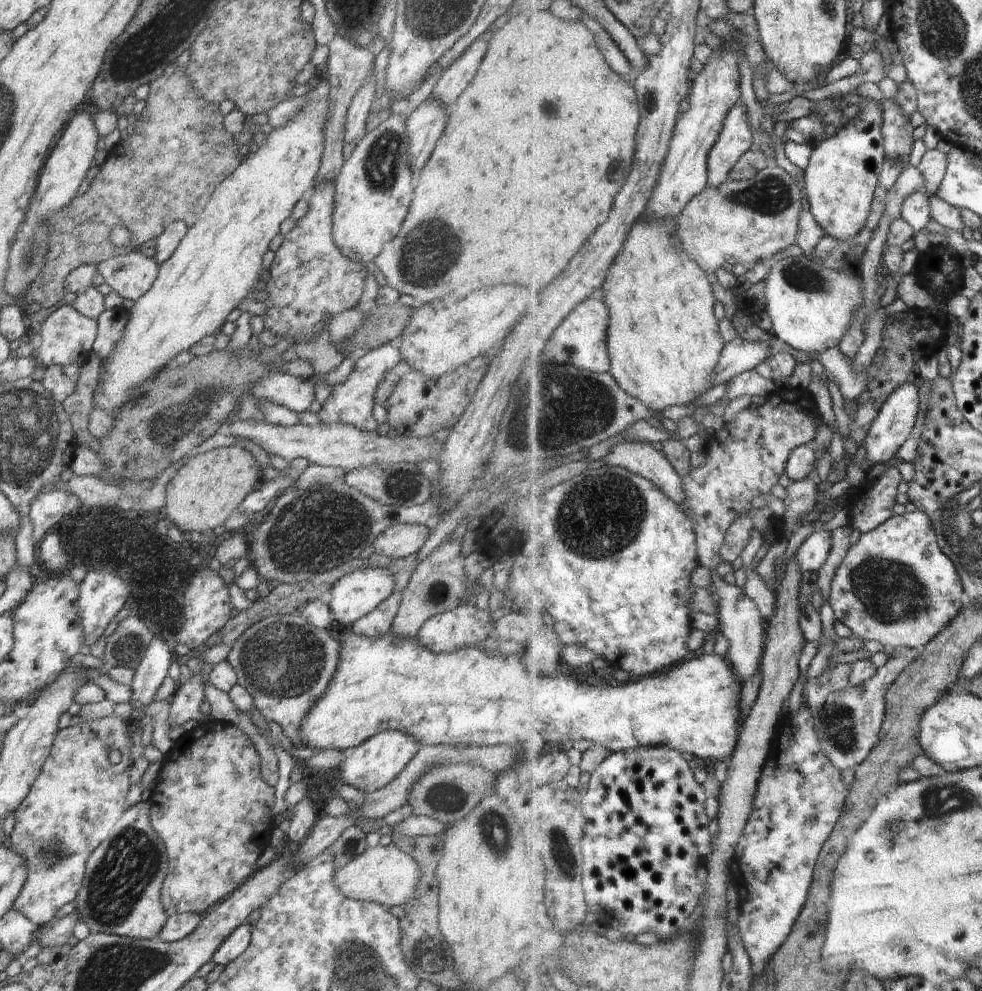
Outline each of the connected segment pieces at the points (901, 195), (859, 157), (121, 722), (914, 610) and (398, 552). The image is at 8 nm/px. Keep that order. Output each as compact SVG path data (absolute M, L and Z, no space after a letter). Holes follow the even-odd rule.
M908 167L908 170L900 176L896 186L890 189L887 194L886 216L892 216L894 222L903 218L904 200L911 194L920 193L920 190L924 187L926 188L926 184L926 176L922 174L922 170L919 167Z
M866 100L860 106L862 112L855 119L838 130L836 136L823 140L814 149L810 166L805 170L805 184L807 196L811 203L810 210L816 220L822 225L827 235L838 240L853 240L855 236L868 224L870 214L874 208L874 192L878 190L881 179L882 166L887 158L885 148L884 127L884 100Z
M104 717L90 722L80 720L78 724L60 730L28 796L13 811L16 823L9 835L8 843L18 856L24 858L28 866L26 884L14 901L13 907L37 924L38 928L52 920L62 906L77 898L90 854L108 836L125 811L124 802L130 790L130 769L133 765L130 762L132 741L126 734L126 719L114 717ZM111 750L121 751L119 763L110 761Z
M924 509L892 516L873 531L863 533L853 545L842 565L836 570L830 603L836 618L848 626L855 636L875 640L882 646L922 648L936 639L940 632L957 619L965 606L965 585L957 564L942 550L937 528Z
M395 524L374 540L374 550L388 558L416 555L430 536L430 527L424 524Z

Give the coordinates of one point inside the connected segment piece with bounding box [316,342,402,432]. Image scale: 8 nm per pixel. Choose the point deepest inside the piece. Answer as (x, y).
(351, 403)

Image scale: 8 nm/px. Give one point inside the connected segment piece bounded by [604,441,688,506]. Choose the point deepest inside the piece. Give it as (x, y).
(643, 458)

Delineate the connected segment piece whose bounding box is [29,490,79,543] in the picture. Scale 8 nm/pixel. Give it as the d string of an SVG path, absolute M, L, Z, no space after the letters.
M66 490L44 491L30 503L29 516L32 520L34 543L40 542L60 520L78 511L79 499Z

